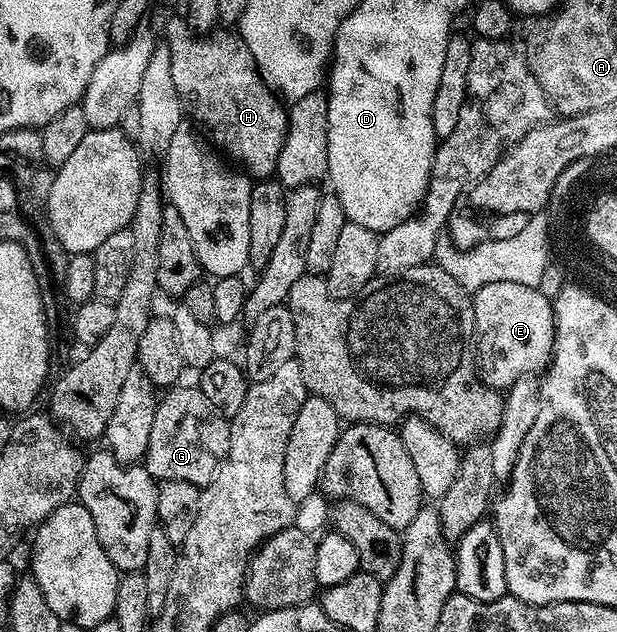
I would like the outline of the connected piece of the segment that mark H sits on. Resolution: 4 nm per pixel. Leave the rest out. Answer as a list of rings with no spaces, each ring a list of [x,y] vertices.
[[[183,17],[169,20],[166,45],[170,52],[170,76],[174,76],[174,88],[187,117],[189,114],[194,121],[201,122],[212,133],[211,141],[233,163],[241,162],[236,164],[253,179],[271,179],[286,140],[288,110],[262,80],[254,56],[250,56],[250,48],[246,48],[239,33],[218,33],[201,36],[188,27]]]

